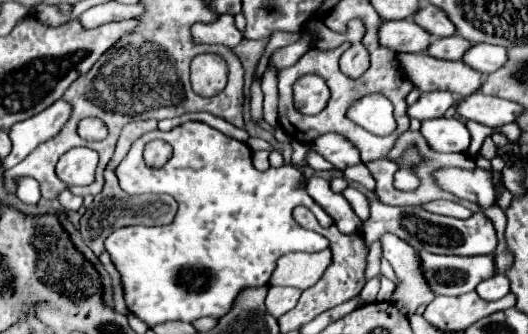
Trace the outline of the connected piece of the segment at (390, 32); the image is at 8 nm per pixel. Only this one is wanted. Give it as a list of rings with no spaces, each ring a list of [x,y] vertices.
[[[397,20],[379,28],[379,40],[395,52],[427,52],[431,34],[411,20]]]

